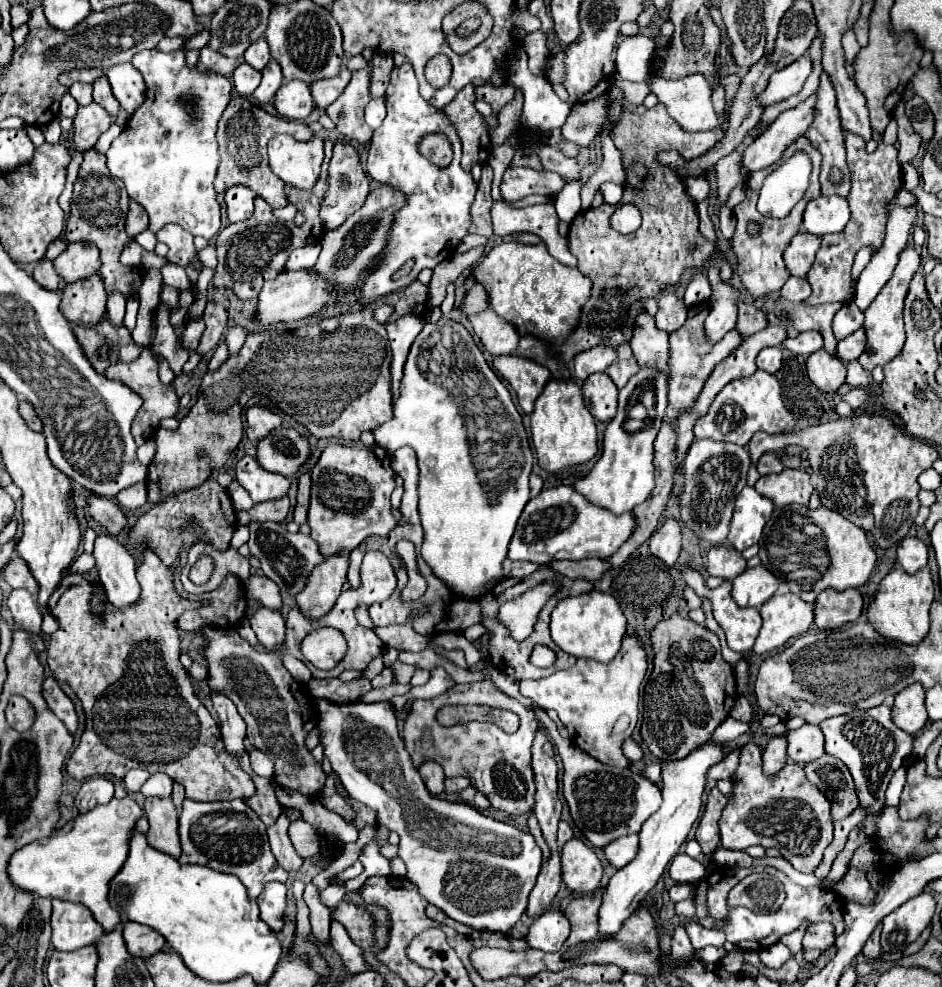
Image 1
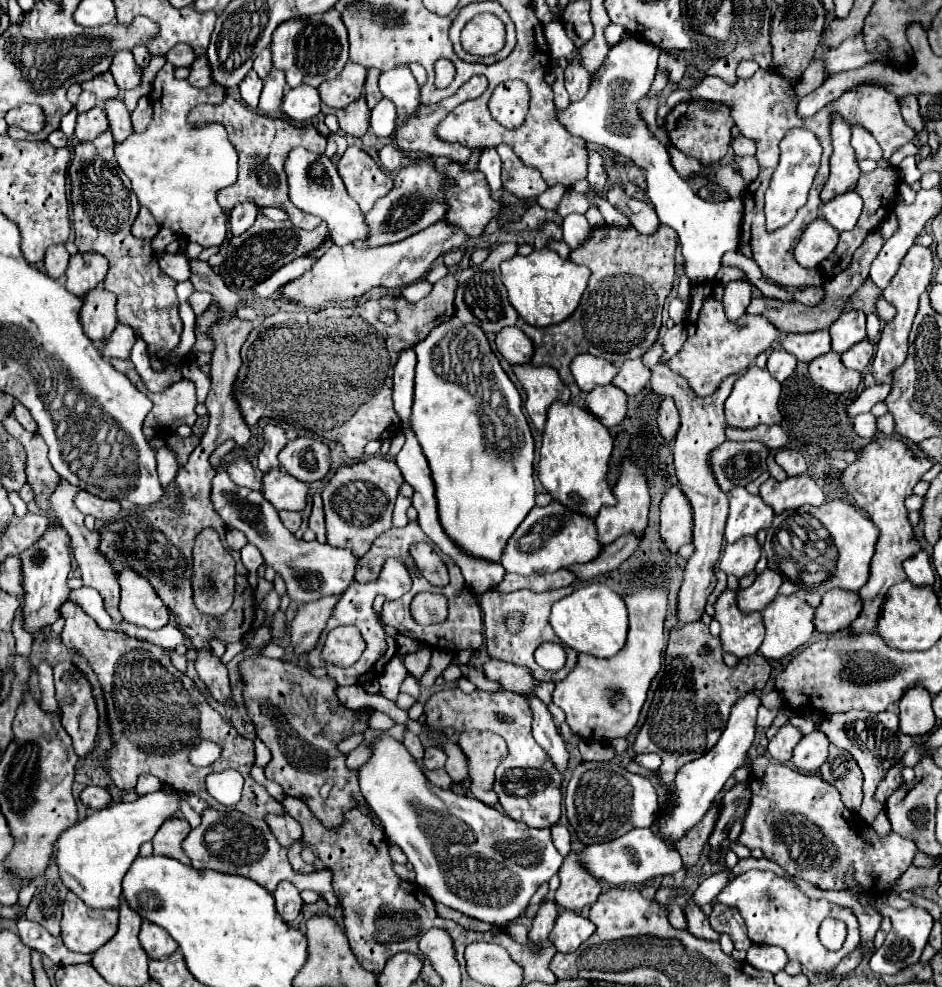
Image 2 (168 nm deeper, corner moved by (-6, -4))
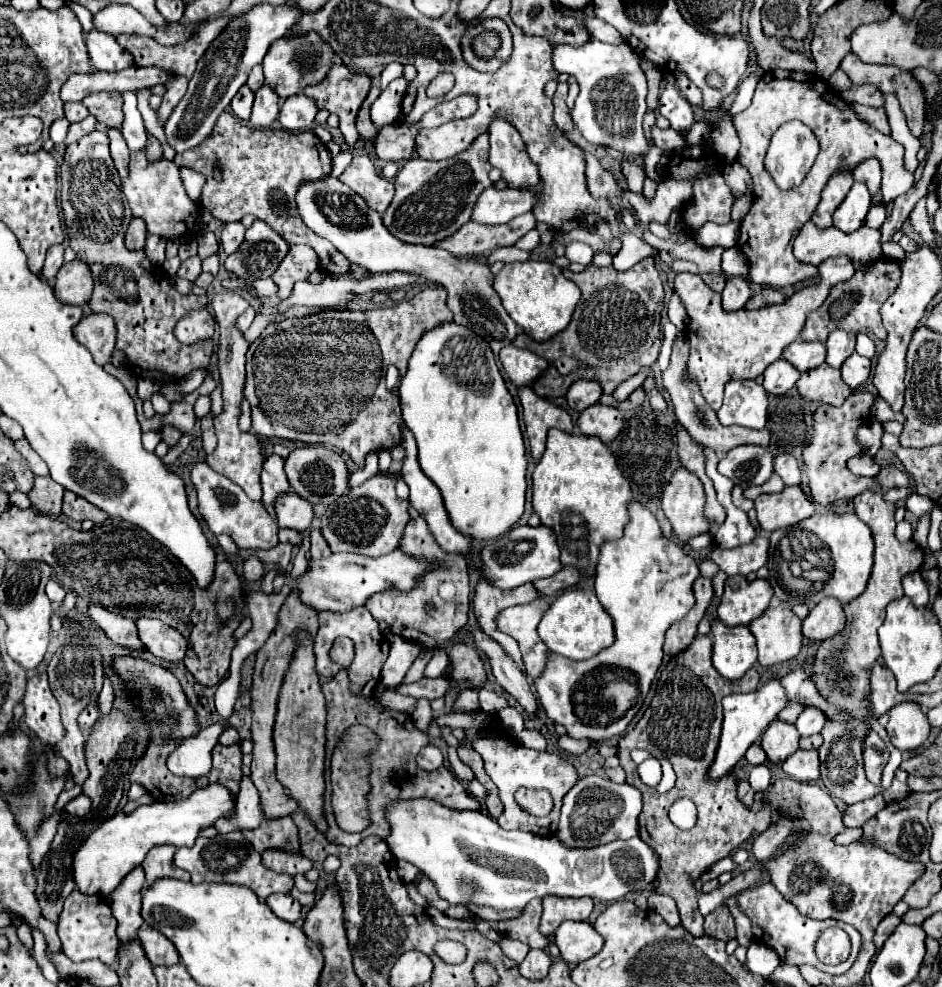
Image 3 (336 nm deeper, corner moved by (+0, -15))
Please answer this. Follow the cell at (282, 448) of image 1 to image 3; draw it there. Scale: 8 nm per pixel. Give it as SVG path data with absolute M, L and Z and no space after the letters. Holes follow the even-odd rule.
M316 445L316 447L304 447L304 449L294 449L288 455L288 459L286 459L284 471L286 471L290 487L300 497L304 497L306 501L310 501L312 505L318 505L318 503L330 505L348 487L348 471L346 471L344 459L336 451L330 451L330 449L320 447L320 445Z

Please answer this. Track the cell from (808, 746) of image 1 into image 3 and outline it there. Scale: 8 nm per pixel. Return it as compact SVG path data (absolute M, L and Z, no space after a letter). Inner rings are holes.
M798 749L782 763L784 773L796 781L818 781L820 779L818 767L820 767L818 751L804 751L804 749Z

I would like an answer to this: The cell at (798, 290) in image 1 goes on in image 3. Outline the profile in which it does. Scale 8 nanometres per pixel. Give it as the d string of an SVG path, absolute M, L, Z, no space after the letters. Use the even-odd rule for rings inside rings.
M886 257L876 261L866 271L856 271L854 279L850 279L842 285L836 285L836 289L832 289L830 295L826 297L826 301L816 311L808 313L806 325L800 331L800 339L802 341L826 343L826 337L838 327L838 329L846 329L850 333L872 331L878 339L884 341L886 339L886 329L882 325L880 307L888 299L888 295L894 291L894 287L898 285L898 275L900 275L900 265L886 259Z

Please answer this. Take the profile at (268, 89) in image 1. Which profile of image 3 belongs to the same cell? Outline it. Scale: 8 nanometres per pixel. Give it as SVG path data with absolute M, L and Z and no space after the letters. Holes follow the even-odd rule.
M262 85L256 91L250 123L254 127L270 127L276 121L278 111L280 111L280 97L276 95L276 91L270 89L270 85Z

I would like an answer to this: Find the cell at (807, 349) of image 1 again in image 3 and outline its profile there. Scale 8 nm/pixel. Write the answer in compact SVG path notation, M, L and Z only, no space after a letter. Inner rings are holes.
M794 341L784 351L782 357L790 361L800 373L814 369L824 363L826 359L826 347L822 343L806 343L806 341Z

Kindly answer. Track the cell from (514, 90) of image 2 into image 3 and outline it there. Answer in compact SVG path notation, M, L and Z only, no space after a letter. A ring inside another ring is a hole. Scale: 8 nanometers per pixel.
M496 115L488 127L490 165L502 171L502 181L510 189L532 189L538 185L538 171L526 155L518 129L504 117Z

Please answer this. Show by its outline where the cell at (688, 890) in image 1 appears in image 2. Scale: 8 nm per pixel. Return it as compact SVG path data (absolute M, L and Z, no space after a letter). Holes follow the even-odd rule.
M722 870L722 872L716 872L712 876L708 876L698 888L696 892L692 894L694 900L700 904L700 906L706 906L706 904L712 904L716 902L716 896L736 878L734 872L730 870Z

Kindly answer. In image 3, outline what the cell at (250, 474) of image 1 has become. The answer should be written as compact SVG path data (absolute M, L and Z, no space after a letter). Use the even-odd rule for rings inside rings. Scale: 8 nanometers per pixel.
M294 491L278 495L278 499L274 501L274 511L278 527L296 529L302 533L312 523L312 503L308 503Z

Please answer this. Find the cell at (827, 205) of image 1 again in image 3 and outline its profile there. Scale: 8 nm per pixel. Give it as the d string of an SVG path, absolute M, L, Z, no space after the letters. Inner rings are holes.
M856 181L852 185L852 189L848 191L846 199L834 211L834 223L832 225L844 233L858 231L864 225L866 213L870 209L870 201L872 201L872 195L870 195L868 187L860 181Z

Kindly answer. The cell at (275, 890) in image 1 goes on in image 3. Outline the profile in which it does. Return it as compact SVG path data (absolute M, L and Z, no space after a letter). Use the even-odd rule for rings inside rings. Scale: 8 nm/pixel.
M274 893L274 895L270 895L270 897L266 899L266 903L270 905L270 909L272 909L272 913L274 913L276 917L280 917L280 919L284 919L284 921L288 921L288 923L296 923L298 917L300 917L302 905L300 905L296 899L292 899L292 895Z

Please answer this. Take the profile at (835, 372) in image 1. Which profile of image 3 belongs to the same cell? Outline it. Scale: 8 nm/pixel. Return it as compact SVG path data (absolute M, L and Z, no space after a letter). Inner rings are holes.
M826 363L802 373L796 387L802 397L828 405L842 405L852 393L852 389L842 381L840 371Z

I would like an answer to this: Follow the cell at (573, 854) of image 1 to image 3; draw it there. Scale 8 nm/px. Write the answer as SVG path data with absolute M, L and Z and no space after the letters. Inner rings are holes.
M548 895L542 899L544 913L540 919L540 931L542 935L552 935L556 927L570 919L570 921L586 921L592 913L592 899L590 897L556 897Z

